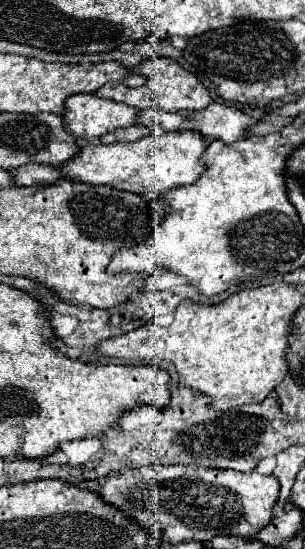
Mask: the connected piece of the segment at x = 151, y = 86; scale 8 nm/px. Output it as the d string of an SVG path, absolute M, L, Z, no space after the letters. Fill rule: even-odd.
M152 57L144 63L140 63L138 67L132 69L138 75L146 75L148 81L142 87L126 87L124 83L106 83L102 85L96 95L104 97L104 99L112 99L112 101L120 101L126 105L132 105L140 111L144 109L164 109L164 111L184 111L184 109L204 109L206 105L212 103L210 91L208 87L202 85L202 81L186 71L184 67L180 67L174 59L166 59L166 57Z

